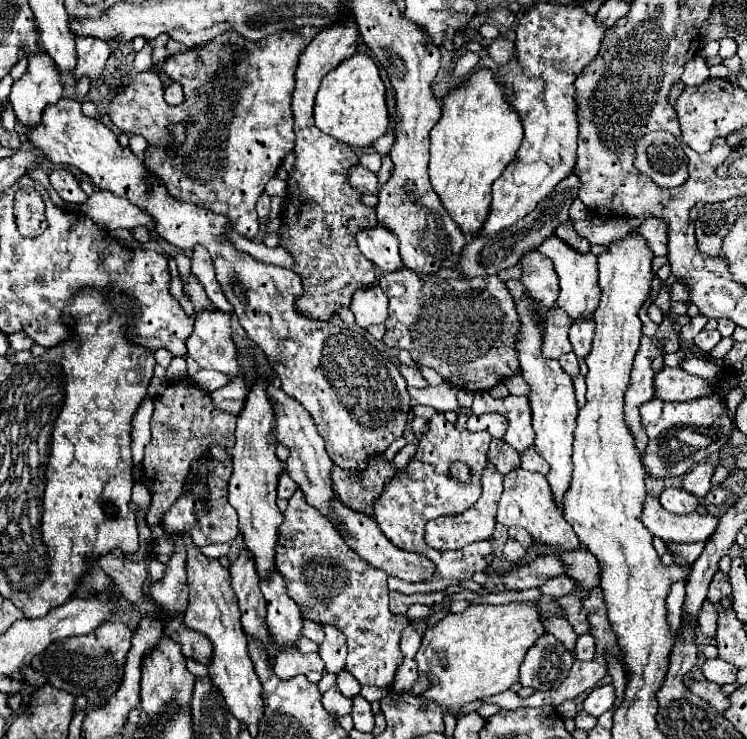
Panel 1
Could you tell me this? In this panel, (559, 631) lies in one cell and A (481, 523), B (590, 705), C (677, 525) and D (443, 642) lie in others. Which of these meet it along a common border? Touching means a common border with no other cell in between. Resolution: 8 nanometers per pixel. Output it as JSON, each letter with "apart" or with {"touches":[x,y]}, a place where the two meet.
{"A":"apart","B":"apart","C":"apart","D":{"touches":[545,625]}}

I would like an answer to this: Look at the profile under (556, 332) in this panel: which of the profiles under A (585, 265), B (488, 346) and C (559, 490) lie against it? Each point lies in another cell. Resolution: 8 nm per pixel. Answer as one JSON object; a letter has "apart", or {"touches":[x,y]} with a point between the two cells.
{"A":{"touches":[565,311]},"B":"apart","C":{"touches":[542,348]}}

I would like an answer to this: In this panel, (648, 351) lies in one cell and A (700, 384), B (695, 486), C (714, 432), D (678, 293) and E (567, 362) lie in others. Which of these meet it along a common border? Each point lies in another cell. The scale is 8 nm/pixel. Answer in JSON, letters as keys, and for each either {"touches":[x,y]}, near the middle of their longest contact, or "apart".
{"A":{"touches":[653,385]},"B":"apart","C":{"touches":[644,426]},"D":"apart","E":"apart"}

